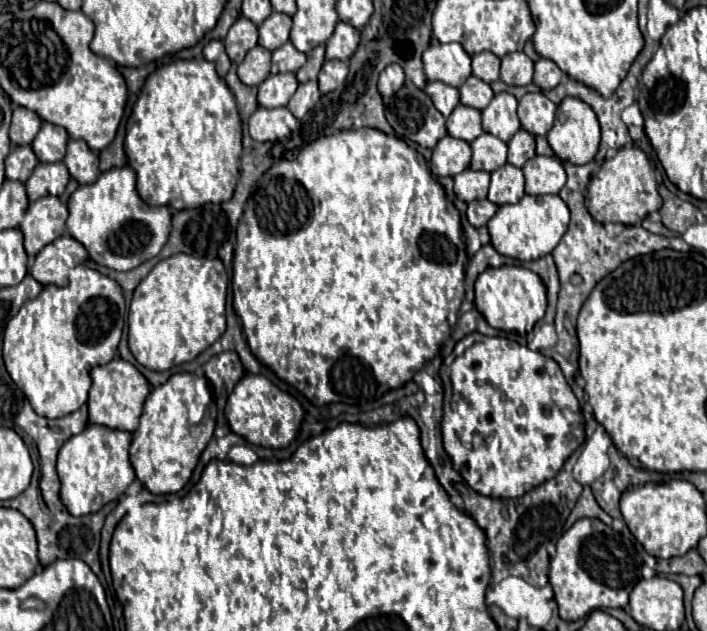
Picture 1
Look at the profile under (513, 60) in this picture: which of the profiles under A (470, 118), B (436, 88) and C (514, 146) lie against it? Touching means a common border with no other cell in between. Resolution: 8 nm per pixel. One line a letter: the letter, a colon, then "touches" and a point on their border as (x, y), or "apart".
A: apart
B: apart
C: apart

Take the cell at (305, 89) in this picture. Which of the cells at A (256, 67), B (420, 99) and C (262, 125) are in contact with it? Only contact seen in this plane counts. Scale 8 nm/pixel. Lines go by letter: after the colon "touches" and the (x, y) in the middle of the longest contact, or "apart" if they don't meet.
A: apart
B: apart
C: touches (292, 113)

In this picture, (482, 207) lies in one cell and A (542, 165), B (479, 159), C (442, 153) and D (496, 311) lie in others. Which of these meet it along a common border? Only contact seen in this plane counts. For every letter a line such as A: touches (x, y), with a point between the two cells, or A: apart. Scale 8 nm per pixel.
A: apart
B: apart
C: apart
D: apart

